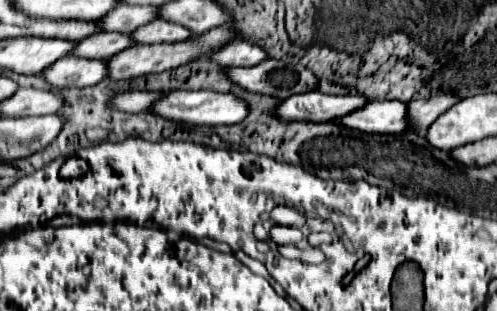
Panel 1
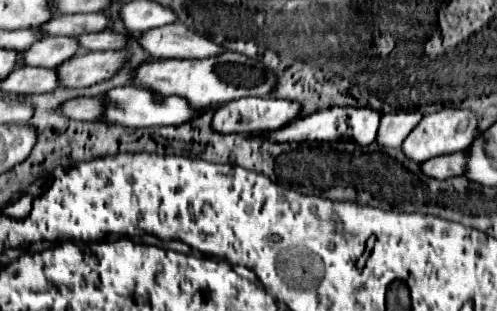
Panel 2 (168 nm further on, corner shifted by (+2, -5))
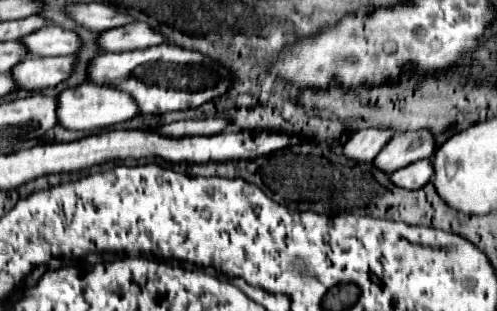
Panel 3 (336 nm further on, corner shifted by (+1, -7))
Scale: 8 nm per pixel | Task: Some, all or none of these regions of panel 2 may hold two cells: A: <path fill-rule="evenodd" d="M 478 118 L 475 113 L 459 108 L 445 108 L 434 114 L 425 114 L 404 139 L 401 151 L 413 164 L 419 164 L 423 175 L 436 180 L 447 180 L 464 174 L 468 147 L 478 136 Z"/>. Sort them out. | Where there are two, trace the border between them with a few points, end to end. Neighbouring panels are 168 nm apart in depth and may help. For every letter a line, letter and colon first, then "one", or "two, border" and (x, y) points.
A: two, border (464, 151), (457, 150), (446, 154), (438, 154), (419, 164)

